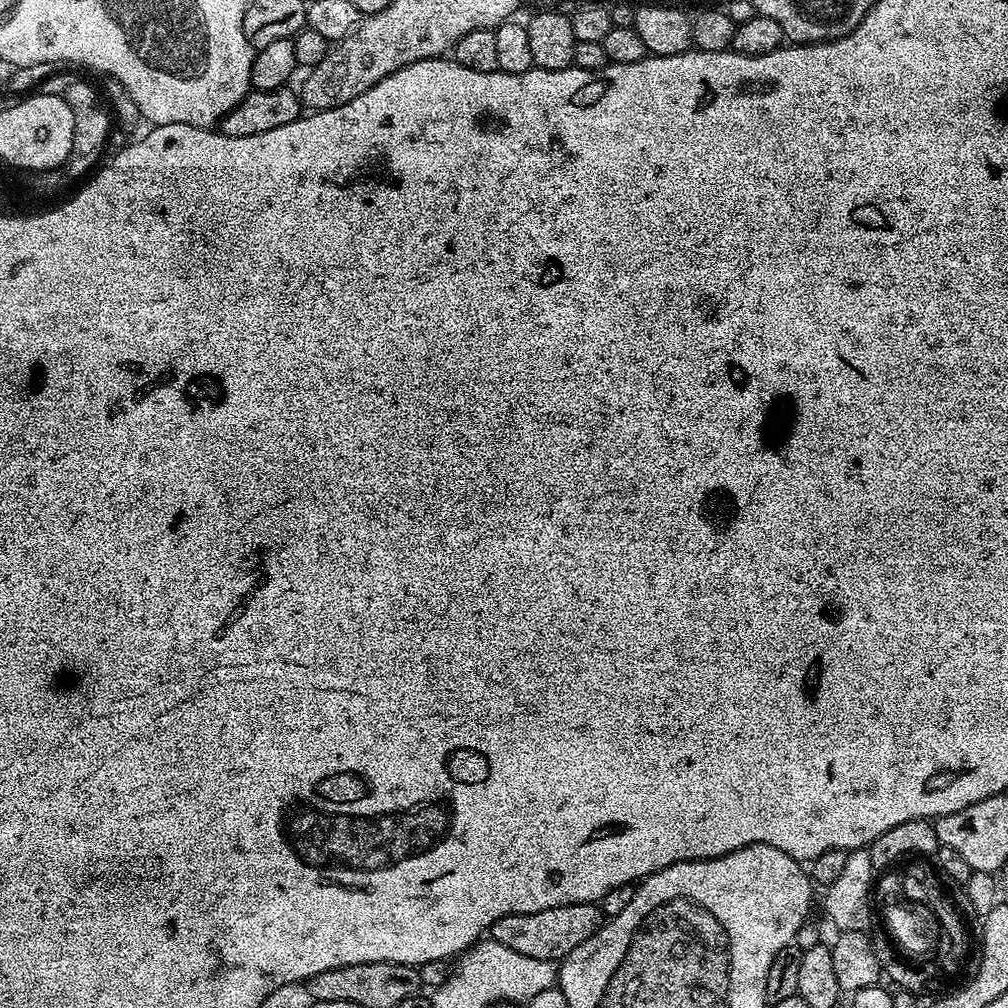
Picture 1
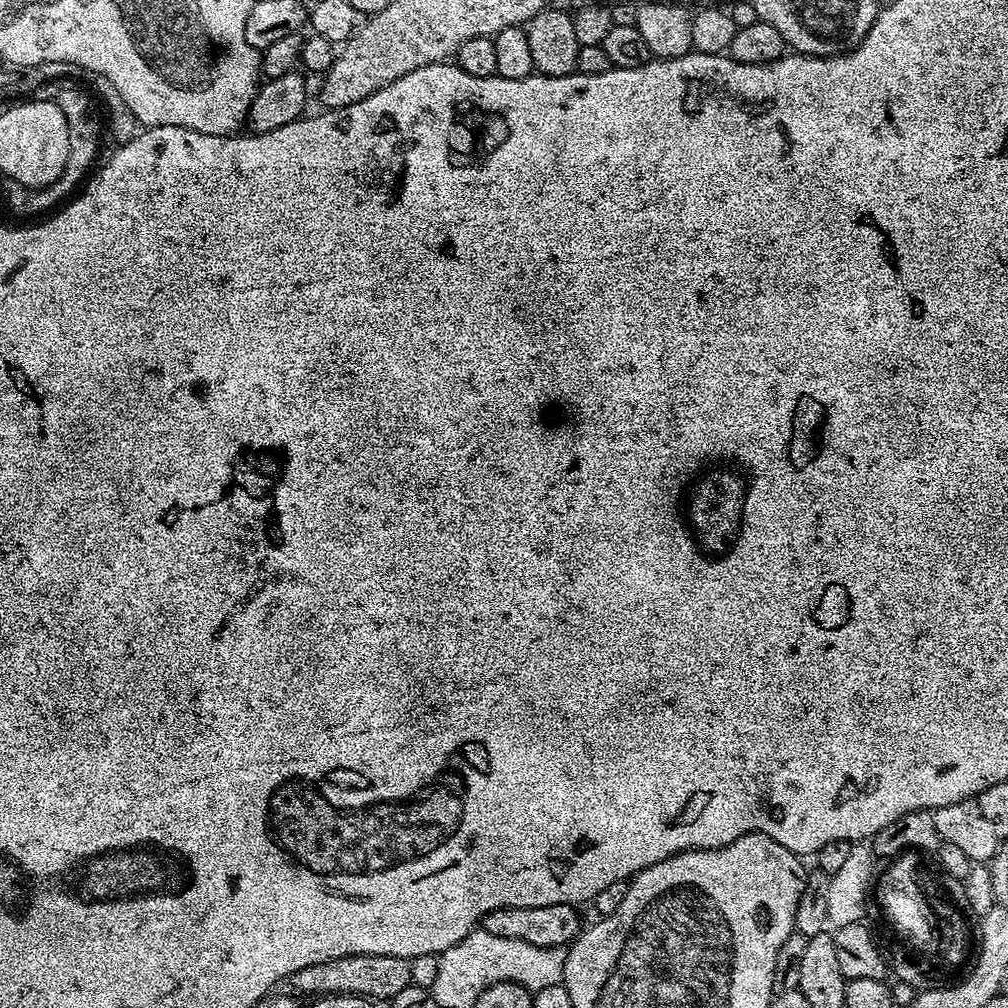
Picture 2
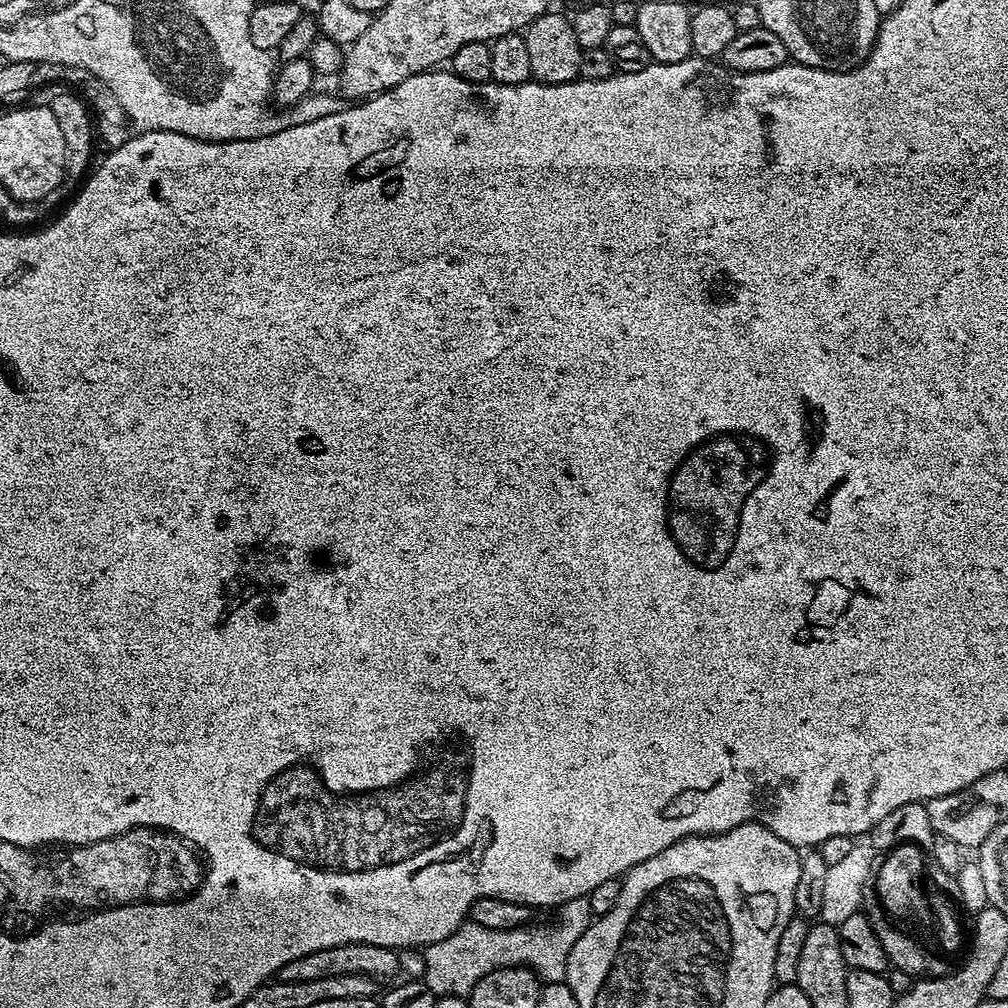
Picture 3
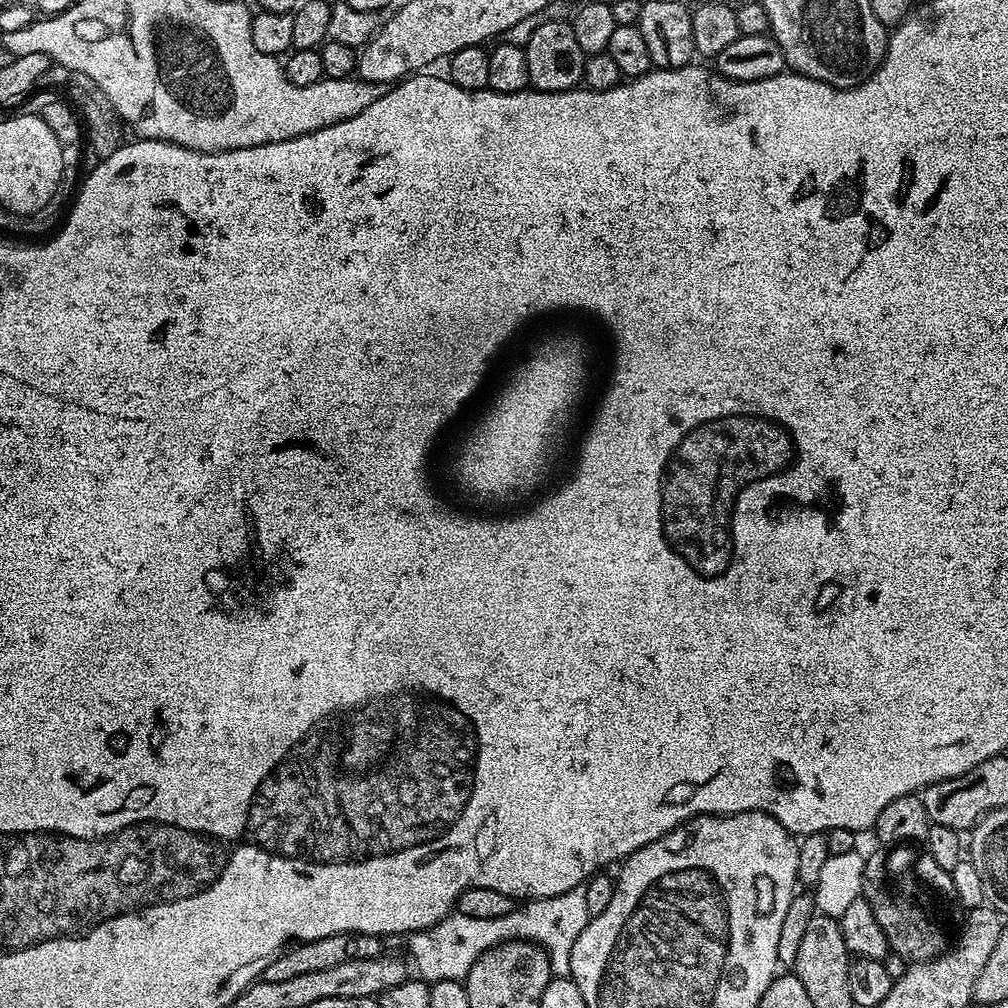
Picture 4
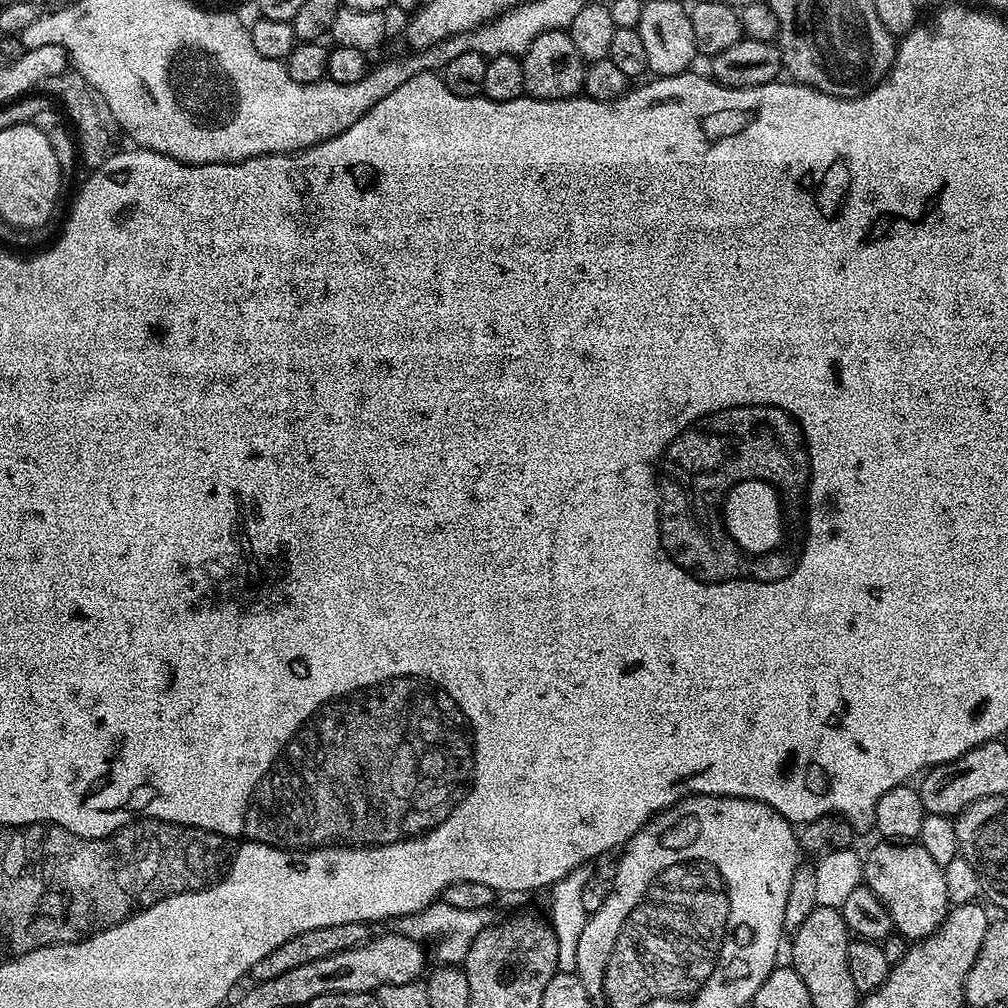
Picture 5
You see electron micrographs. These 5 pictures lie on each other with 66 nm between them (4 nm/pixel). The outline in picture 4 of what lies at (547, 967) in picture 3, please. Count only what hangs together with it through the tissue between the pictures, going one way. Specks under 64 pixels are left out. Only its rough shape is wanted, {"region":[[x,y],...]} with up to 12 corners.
{"region":[[586,888],[502,918],[453,911],[407,937],[415,975],[463,982],[499,944],[544,949],[568,976],[590,919]]}

